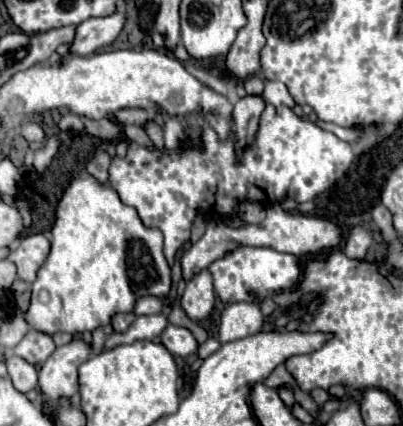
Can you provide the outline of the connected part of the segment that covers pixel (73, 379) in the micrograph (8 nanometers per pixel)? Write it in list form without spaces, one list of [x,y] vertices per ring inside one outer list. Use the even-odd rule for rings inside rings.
[[[73,339],[57,347],[39,369],[39,389],[47,401],[73,397],[79,391],[79,365],[93,355],[91,343]]]

